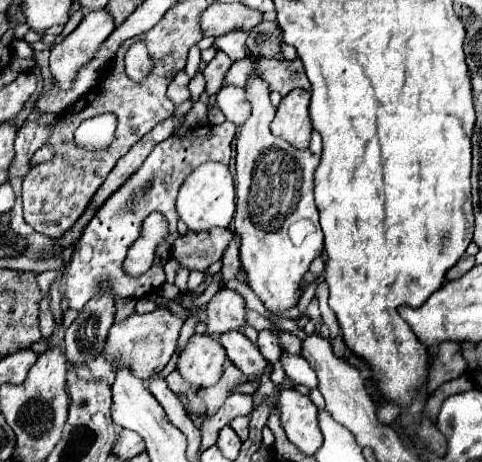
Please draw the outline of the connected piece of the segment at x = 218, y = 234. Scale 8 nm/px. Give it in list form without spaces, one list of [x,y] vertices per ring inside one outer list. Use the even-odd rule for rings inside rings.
[[[203,229],[179,235],[171,245],[171,257],[189,269],[205,271],[223,257],[225,247],[233,239],[229,229]]]

